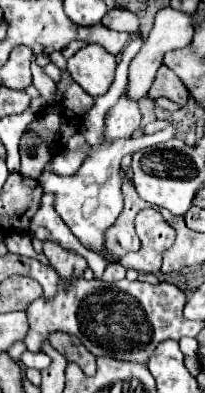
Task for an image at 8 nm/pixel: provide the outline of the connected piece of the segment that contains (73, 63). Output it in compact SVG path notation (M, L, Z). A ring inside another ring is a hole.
M87 45L67 61L67 69L71 71L73 79L91 97L107 93L115 77L115 67L117 67L115 55L107 53L107 49L101 49L101 45Z

